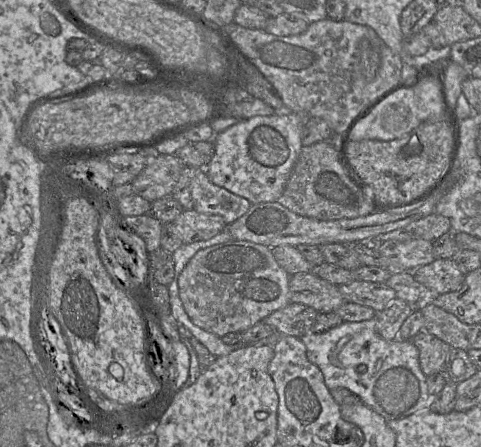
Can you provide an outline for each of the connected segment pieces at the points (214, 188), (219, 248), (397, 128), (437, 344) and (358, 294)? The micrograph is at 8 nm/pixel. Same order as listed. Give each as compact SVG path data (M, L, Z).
M200 170L192 179L191 196L195 211L221 216L226 225L243 216L251 207L244 197L212 183L205 170Z
M230 239L226 242L201 249L191 258L178 278L179 297L185 312L196 326L209 333L223 337L232 332L244 332L255 324L263 321L271 313L282 309L291 303L289 291L290 277L291 276L275 260L271 247L245 240Z
M435 65L421 74L412 86L396 90L376 105L366 117L353 127L349 135L350 141L379 140L389 142L404 137L429 117L441 117L443 115L442 83L443 71Z
M424 330L411 341L419 351L420 368L426 377L444 371L450 345Z
M353 280L350 283L338 286L346 302L353 302L367 306L376 311L384 310L395 298L393 289L386 283Z

